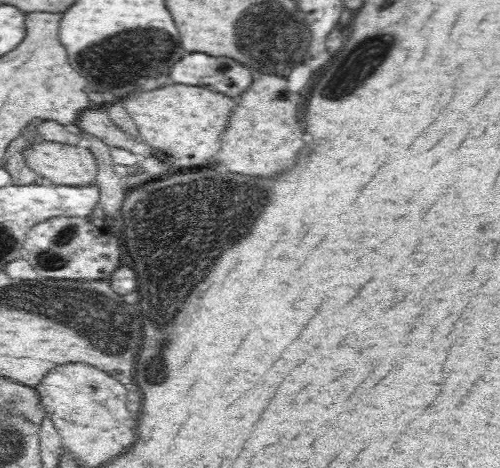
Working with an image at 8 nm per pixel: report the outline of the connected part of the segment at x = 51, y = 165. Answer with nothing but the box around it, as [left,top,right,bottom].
[23,141,99,187]

